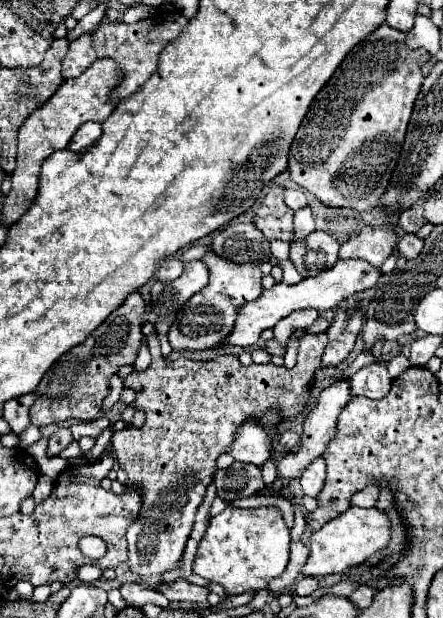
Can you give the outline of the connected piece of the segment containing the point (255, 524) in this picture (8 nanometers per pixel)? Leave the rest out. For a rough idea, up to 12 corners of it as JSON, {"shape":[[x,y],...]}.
{"shape":[[278,508],[224,510],[194,572],[226,596],[258,592],[288,564]]}

